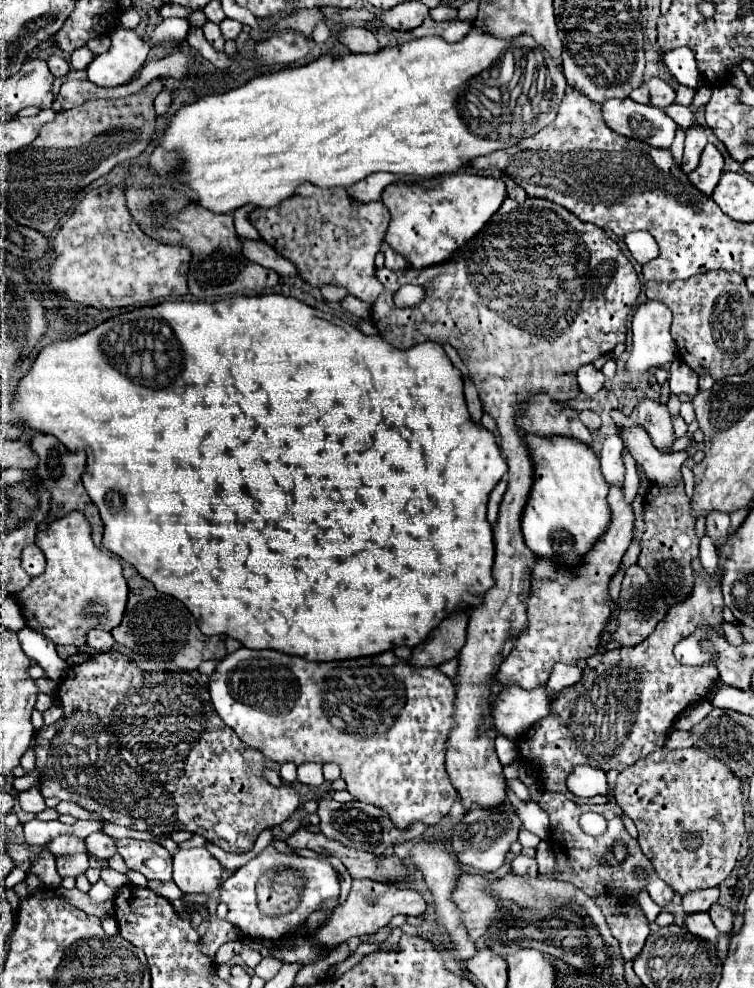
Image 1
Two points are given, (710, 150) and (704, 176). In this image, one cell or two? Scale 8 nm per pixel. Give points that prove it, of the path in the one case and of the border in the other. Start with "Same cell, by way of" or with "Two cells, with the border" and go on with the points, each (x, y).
Same cell, by way of (706, 163)

